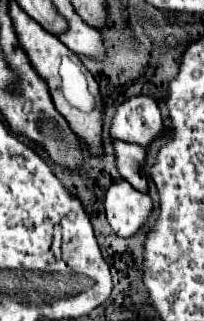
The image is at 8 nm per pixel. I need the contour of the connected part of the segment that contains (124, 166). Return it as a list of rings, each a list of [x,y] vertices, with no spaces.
[[[113,139],[113,151],[115,151],[115,163],[119,175],[129,181],[135,189],[147,191],[147,179],[141,171],[145,163],[145,149],[141,145],[133,145],[121,139]]]

